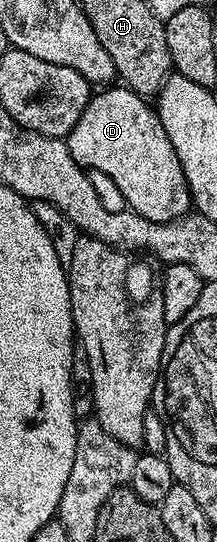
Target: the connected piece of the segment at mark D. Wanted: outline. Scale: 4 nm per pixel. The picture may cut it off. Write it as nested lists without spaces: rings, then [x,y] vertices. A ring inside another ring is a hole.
[[[109,86],[98,92],[101,93],[90,99],[79,122],[69,131],[71,158],[81,168],[102,172],[129,203],[126,205],[151,222],[171,222],[190,215],[187,178],[156,107],[124,86]]]

